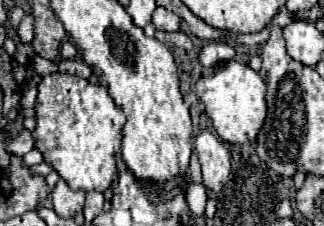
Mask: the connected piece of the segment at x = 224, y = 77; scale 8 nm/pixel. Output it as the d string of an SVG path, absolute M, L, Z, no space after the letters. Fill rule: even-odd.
M229 60L209 70L195 84L195 94L205 108L205 114L211 118L213 128L223 140L233 144L245 144L257 138L257 132L261 130L265 114L267 114L265 92L267 88L263 78L255 70L251 70L247 64L241 64L237 60Z

